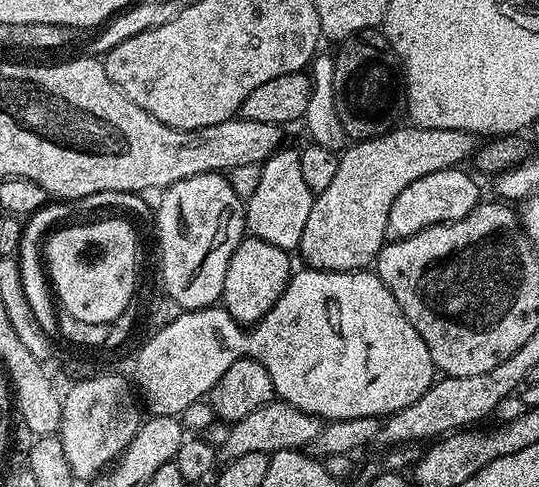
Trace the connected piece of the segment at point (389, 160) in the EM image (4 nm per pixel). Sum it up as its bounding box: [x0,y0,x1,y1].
[299,125,478,272]

